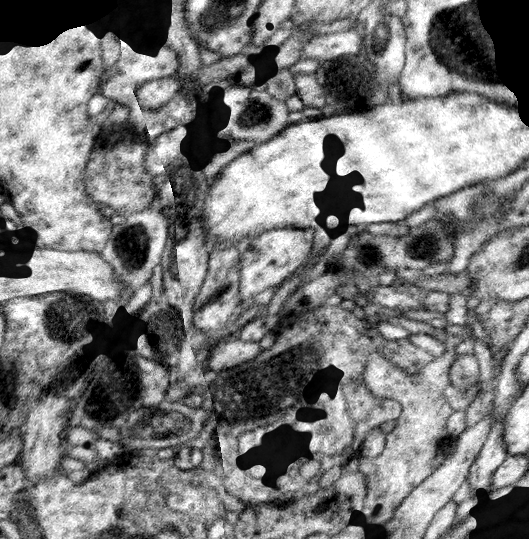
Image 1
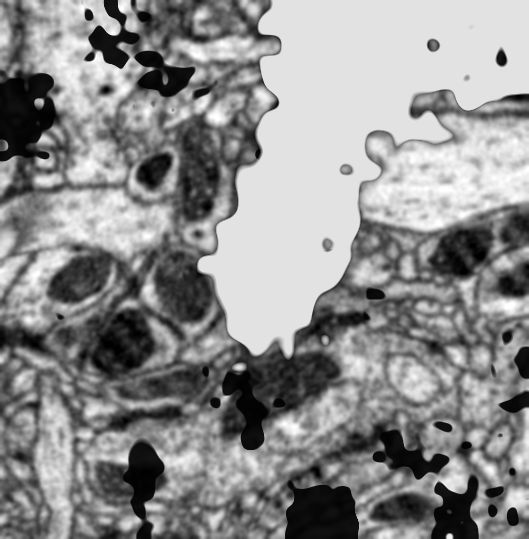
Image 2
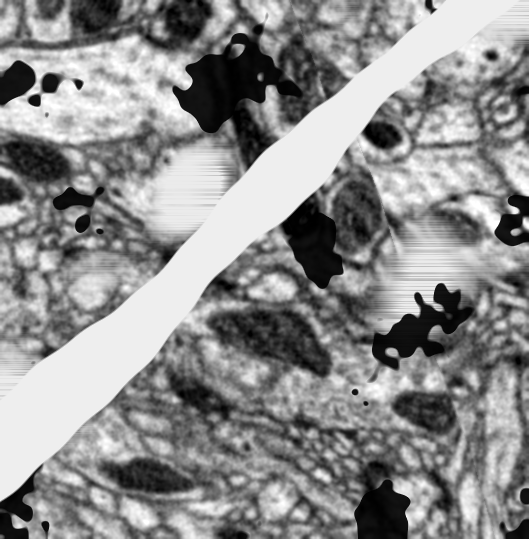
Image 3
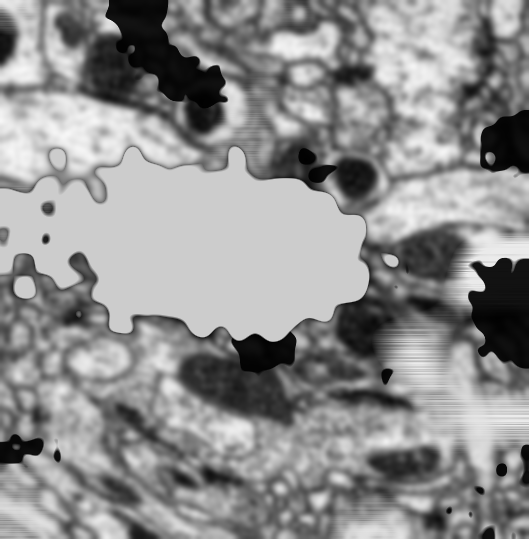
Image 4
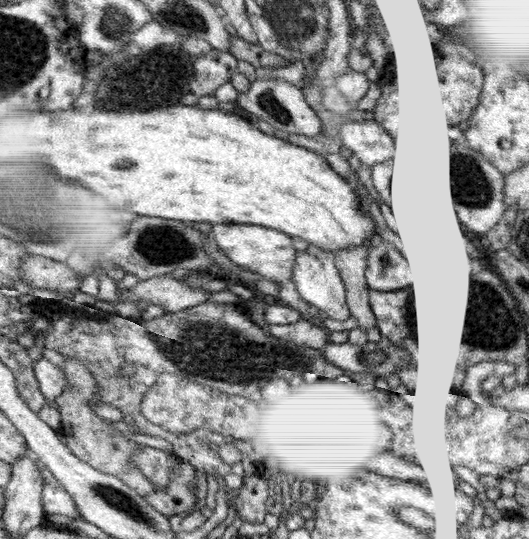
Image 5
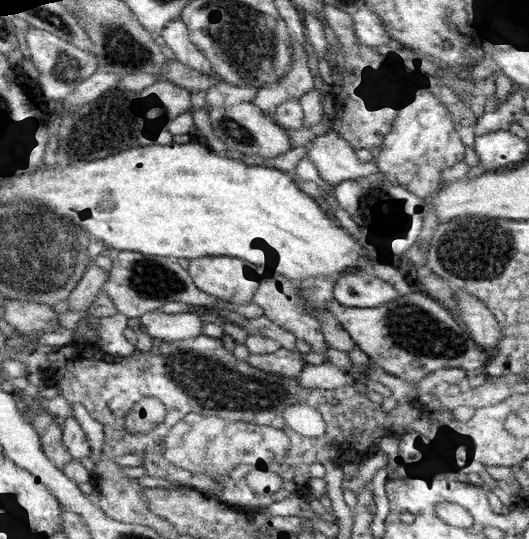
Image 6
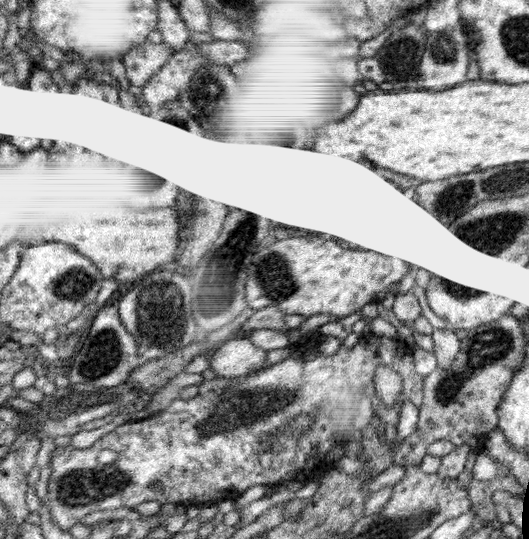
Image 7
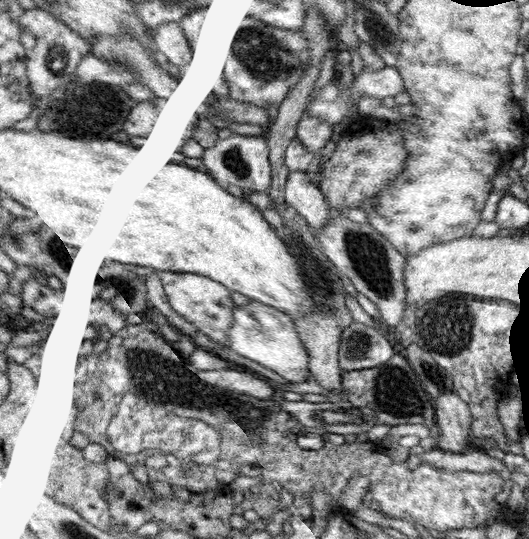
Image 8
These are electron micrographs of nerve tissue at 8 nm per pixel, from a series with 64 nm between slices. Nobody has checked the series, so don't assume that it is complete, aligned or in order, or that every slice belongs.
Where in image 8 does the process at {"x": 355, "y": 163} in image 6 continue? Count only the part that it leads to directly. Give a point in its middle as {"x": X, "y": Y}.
{"x": 307, "y": 201}

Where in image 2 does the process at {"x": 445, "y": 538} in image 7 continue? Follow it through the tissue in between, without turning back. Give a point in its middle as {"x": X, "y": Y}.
{"x": 516, "y": 498}

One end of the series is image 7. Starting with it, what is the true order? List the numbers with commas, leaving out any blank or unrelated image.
7, 3, 2, 4, 1, 8, 5, 6

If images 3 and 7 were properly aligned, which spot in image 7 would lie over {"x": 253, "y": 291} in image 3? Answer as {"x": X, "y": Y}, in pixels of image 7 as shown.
{"x": 262, "y": 355}

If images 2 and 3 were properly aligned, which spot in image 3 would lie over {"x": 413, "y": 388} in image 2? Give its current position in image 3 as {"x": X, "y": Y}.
{"x": 92, "y": 299}

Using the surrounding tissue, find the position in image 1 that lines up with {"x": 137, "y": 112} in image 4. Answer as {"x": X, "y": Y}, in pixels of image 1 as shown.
{"x": 326, "y": 122}

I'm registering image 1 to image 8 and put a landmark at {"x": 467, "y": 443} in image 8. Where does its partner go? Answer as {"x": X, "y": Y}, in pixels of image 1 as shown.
{"x": 26, "y": 456}

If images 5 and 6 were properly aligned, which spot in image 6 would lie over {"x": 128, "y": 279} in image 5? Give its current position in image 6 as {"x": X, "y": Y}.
{"x": 118, "y": 318}

